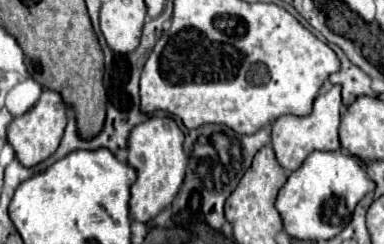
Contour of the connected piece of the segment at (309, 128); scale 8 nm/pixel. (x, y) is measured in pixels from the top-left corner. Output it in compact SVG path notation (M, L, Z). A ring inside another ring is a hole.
M333 86L329 92L319 94L309 116L303 116L303 118L281 116L273 124L273 132L271 132L277 162L287 172L293 172L315 150L339 150L341 148L341 144L339 144L339 116L341 116L341 86Z

